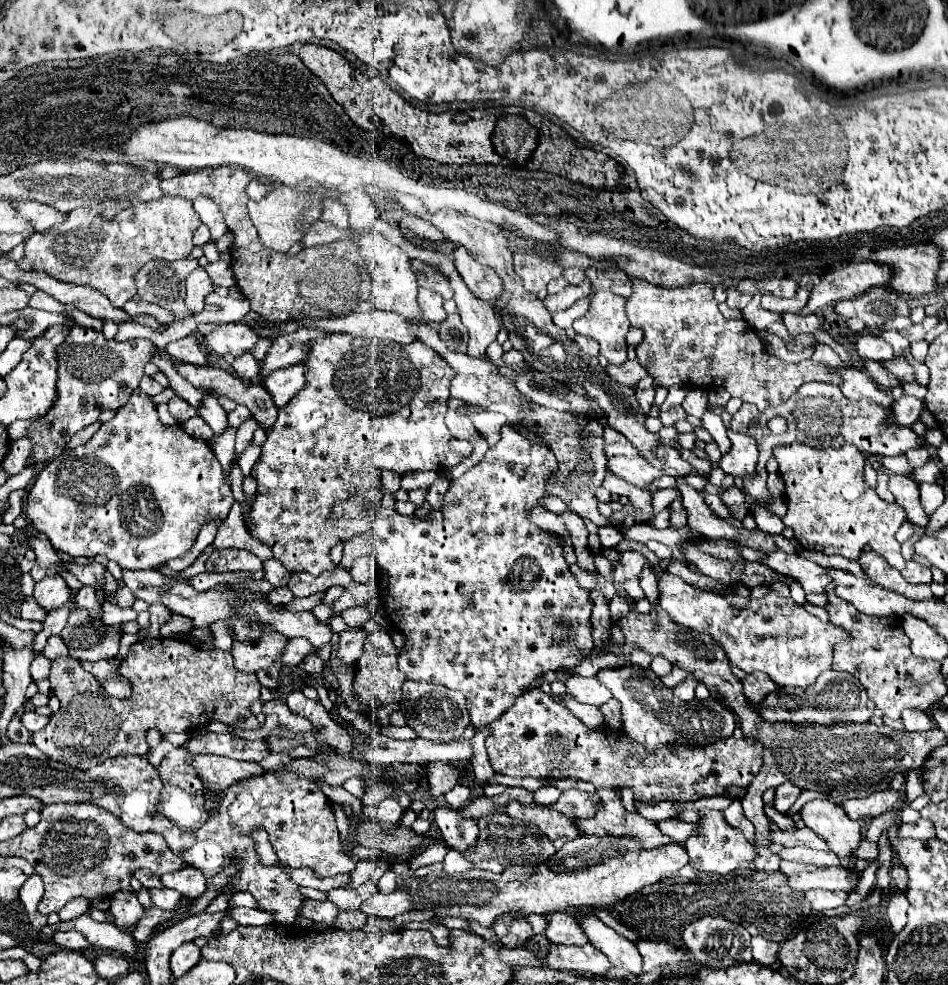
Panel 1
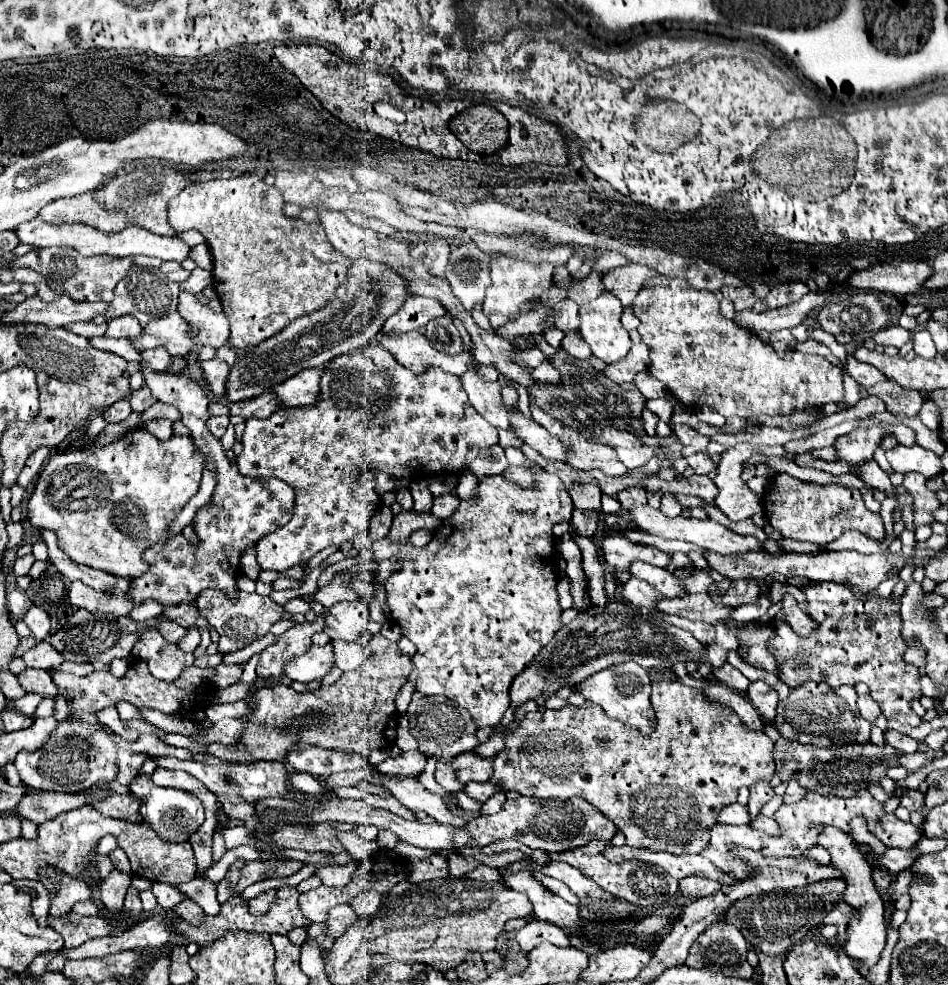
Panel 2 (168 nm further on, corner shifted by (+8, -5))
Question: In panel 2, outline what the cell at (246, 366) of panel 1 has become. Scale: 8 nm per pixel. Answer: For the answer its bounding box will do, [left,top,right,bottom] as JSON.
[201,359,231,397]

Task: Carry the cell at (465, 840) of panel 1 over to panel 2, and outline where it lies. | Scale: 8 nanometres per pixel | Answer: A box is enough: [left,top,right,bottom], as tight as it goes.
[467,865,501,881]

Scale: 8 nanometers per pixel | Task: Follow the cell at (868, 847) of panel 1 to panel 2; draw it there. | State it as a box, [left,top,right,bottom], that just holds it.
[873,849,915,873]

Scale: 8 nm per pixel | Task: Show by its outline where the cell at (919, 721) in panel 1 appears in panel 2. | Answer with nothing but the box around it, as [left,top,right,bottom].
[885,729,919,753]

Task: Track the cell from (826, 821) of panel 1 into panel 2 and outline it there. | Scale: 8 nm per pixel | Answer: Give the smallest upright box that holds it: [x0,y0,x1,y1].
[817,825,887,969]

